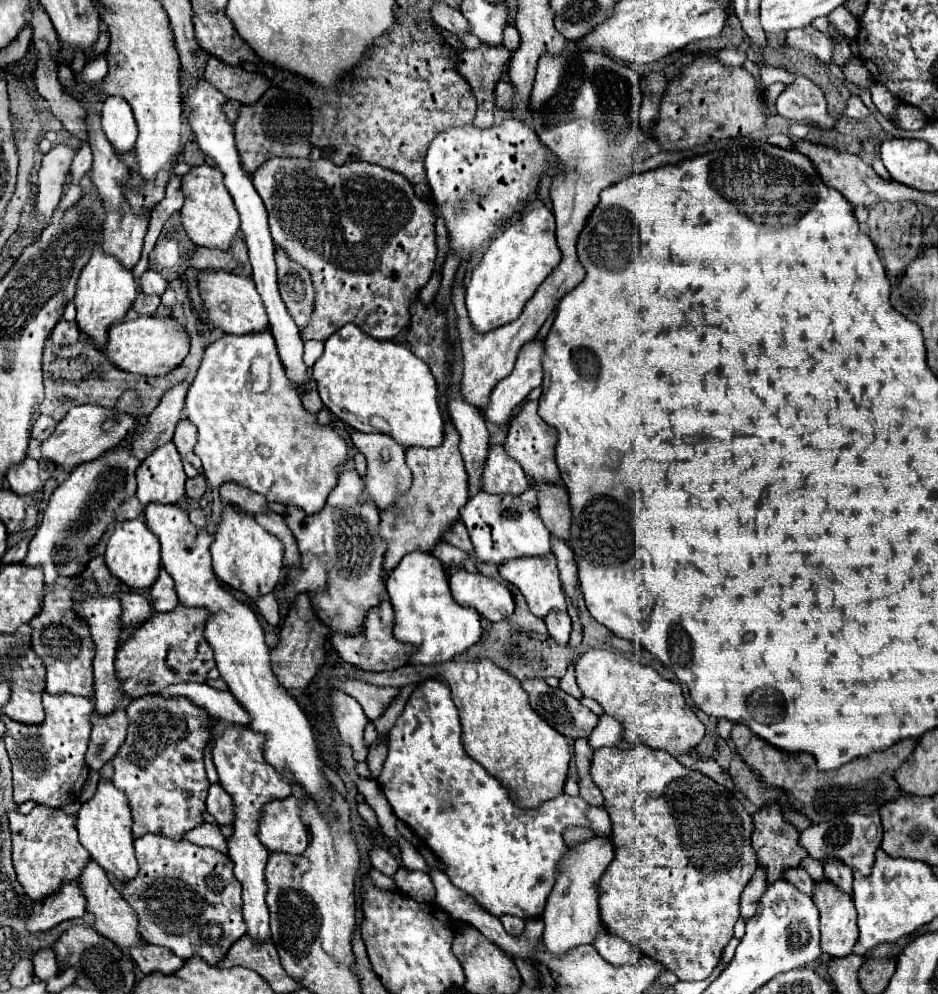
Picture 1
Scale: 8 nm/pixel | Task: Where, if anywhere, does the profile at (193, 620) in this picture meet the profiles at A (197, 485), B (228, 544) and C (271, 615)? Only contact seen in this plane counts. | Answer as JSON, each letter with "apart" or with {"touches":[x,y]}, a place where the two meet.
{"A":"apart","B":"apart","C":"apart"}

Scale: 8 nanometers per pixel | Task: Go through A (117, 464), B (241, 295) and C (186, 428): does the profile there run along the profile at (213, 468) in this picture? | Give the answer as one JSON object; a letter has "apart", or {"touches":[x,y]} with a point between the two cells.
{"A":"apart","B":{"touches":[248,333]},"C":{"touches":[196,442]}}

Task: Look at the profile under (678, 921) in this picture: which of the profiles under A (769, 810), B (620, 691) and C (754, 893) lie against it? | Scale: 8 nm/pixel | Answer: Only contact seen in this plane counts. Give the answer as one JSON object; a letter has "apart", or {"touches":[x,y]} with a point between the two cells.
{"A":{"touches":[751,841]},"B":{"touches":[656,748]},"C":{"touches":[743,890]}}

